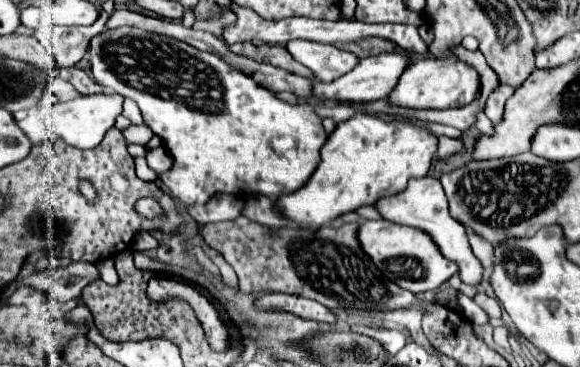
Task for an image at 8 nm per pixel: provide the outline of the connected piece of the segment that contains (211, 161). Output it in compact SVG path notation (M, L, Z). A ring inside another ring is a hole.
M121 26L121 28L115 28L115 30L103 30L101 34L93 36L91 42L89 42L89 48L87 48L87 56L89 56L89 62L91 62L91 70L93 70L95 82L99 86L105 86L107 90L113 90L113 92L117 92L117 94L121 94L125 98L131 98L139 106L145 124L153 130L153 134L157 134L161 138L161 142L169 150L169 154L173 158L173 166L165 174L159 174L159 180L185 206L205 204L215 194L235 194L235 196L257 196L257 194L263 194L263 196L267 196L271 200L277 200L283 194L291 194L291 192L299 190L311 178L311 174L315 172L315 168L319 164L319 150L321 150L321 146L327 140L327 132L323 130L321 118L315 114L313 106L309 102L289 104L289 102L277 98L267 88L261 88L251 76L245 76L243 72L231 68L229 64L225 64L221 58L217 58L211 52L197 50L197 48L193 48L193 46L181 42L181 40L175 40L175 38L169 38L169 36L163 36L163 34L147 32L147 30L141 30L141 28L135 28L135 26Z

